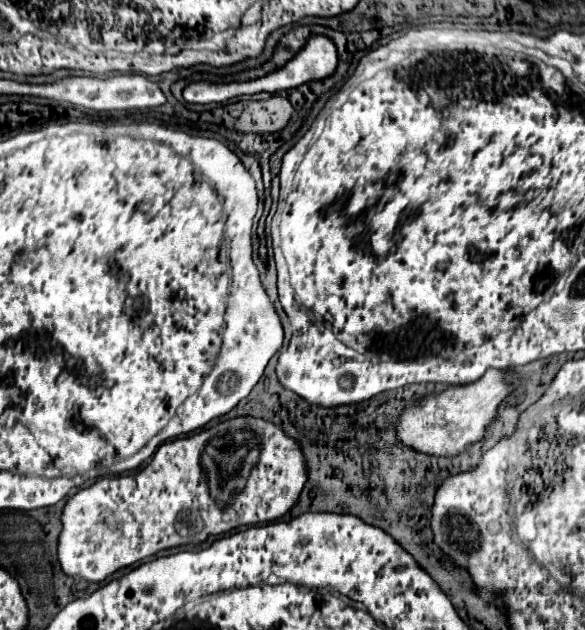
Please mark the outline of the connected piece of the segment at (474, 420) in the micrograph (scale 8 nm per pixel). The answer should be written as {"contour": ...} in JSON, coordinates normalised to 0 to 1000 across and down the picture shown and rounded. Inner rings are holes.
{"contour":[[[838,584],[810,610],[766,616],[756,625],[735,625],[715,644],[691,651],[680,670],[684,702],[704,708],[715,717],[742,724],[776,724],[793,717],[800,705],[827,695],[827,683],[844,667],[851,641],[872,622],[872,613],[862,606],[862,590],[865,587]]]}

